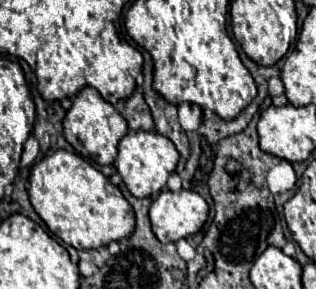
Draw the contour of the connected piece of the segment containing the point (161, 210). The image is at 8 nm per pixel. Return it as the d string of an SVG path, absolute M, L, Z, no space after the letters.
M163 189L149 207L151 229L161 243L175 243L195 235L207 221L209 205L191 189L171 193Z

